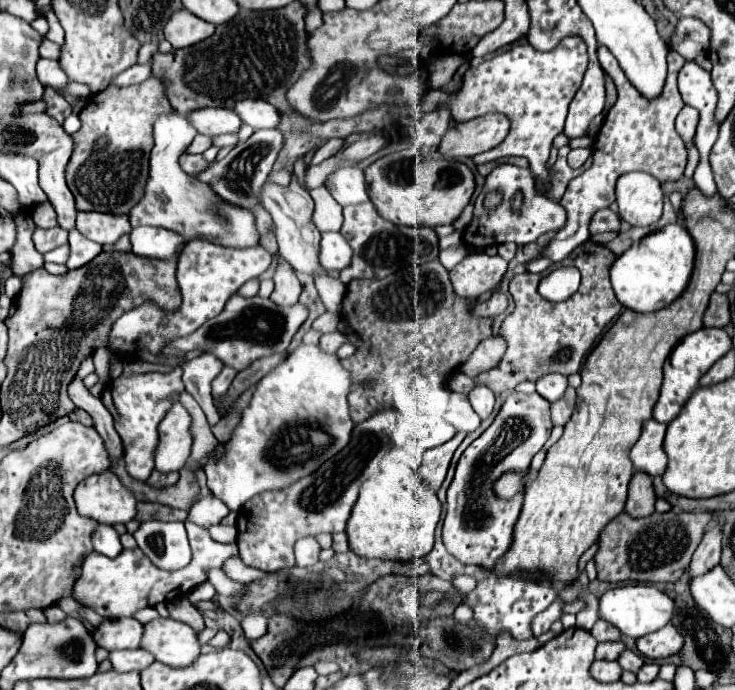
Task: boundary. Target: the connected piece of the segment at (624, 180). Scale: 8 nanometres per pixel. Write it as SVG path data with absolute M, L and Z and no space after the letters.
M630 172L618 178L616 202L620 218L630 226L652 226L662 216L660 182L646 172Z

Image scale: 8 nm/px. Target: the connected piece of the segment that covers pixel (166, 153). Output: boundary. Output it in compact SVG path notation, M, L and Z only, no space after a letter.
M162 112L154 120L154 148L150 154L150 178L146 184L146 194L134 210L130 210L132 228L138 226L158 226L168 230L178 230L188 238L204 236L220 246L252 246L258 244L258 230L254 226L254 214L250 210L242 210L238 206L226 206L226 202L214 200L214 194L202 186L202 182L194 182L180 164L180 154L190 146L196 136L196 128L192 122L178 112Z

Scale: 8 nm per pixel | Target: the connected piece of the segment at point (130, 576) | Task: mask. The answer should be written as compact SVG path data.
M188 520L186 530L193 553L192 562L174 572L158 570L140 548L122 550L122 554L118 554L116 558L92 552L82 564L82 574L76 582L76 600L90 606L104 618L134 616L134 612L146 606L156 606L158 602L172 600L174 596L186 596L194 586L208 580L208 570L222 568L228 558L238 558L236 544L220 544L210 538L206 528Z

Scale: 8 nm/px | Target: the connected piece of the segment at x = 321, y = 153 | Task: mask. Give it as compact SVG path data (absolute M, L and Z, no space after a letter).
M332 138L332 140L328 140L328 142L316 152L316 156L314 156L314 164L320 164L322 160L334 156L342 146L344 146L344 140L340 140L340 138Z

